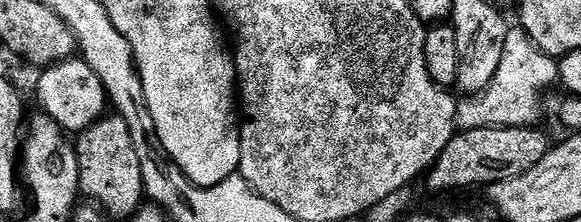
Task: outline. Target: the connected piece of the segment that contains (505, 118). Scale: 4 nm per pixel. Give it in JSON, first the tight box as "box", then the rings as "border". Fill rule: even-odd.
{"box":[456,27,559,131],"border":[[[518,27],[511,28],[503,46],[502,62],[482,96],[468,97],[456,106],[456,126],[460,131],[492,127],[527,127],[537,124],[539,103],[544,91],[559,82],[559,62],[533,45]]]}

